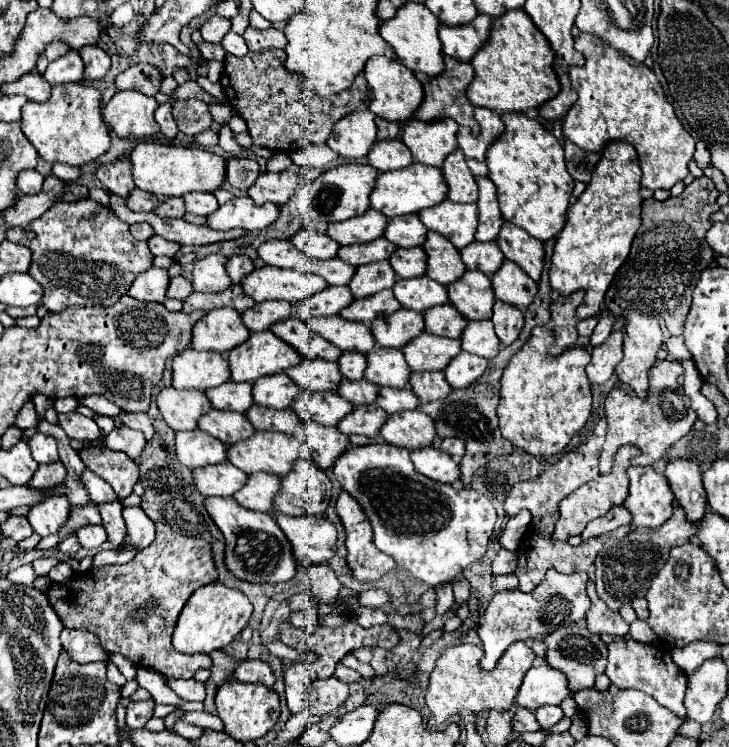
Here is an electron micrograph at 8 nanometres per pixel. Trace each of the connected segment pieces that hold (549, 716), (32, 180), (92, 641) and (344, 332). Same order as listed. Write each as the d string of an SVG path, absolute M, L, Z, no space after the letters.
M539 707L535 711L535 715L537 715L537 721L543 727L543 731L549 731L555 723L561 721L563 711L561 711L561 707Z
M35 169L21 171L19 177L17 177L17 187L19 187L21 193L35 195L35 193L39 193L43 189L43 181L45 181L45 177Z
M63 629L61 645L67 651L67 655L77 663L93 663L93 661L107 661L109 659L109 655L101 647L99 639L95 639L95 635L91 635L89 631Z
M339 315L313 317L309 321L309 327L313 333L337 345L341 351L357 351L367 355L367 351L375 347L375 339L365 323L347 323L347 319Z

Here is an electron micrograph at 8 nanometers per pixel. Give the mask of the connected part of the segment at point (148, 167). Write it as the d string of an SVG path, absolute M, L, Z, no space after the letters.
M139 143L131 155L131 171L133 181L139 189L149 191L161 197L183 197L191 191L217 191L225 181L225 165L227 161L207 149L199 147L173 147L173 145L153 145L153 143Z

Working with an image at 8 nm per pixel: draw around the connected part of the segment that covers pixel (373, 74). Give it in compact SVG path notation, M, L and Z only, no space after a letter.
M377 55L371 57L365 65L365 79L369 83L369 93L371 93L371 105L369 109L385 119L385 121L395 121L395 123L405 123L407 119L411 119L419 107L419 103L423 101L423 87L419 83L419 79L413 75L413 71L409 71L399 59L389 59L385 55Z

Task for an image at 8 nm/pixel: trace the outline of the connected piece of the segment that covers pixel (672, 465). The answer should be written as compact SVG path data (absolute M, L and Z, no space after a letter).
M685 457L671 459L665 467L665 475L671 483L675 499L685 509L687 519L701 521L701 517L705 515L707 499L705 499L699 463L695 463L693 459L685 459Z

